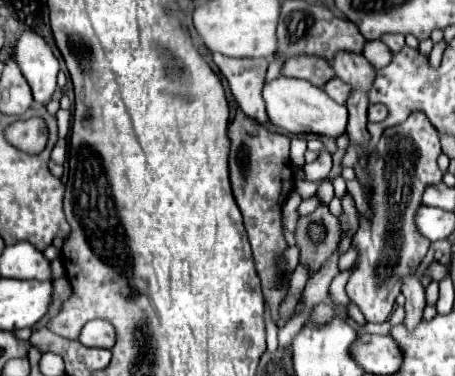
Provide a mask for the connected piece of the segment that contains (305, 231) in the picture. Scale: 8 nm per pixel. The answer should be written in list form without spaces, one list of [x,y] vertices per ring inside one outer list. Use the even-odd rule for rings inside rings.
[[[321,204],[313,214],[299,218],[295,238],[297,238],[297,246],[301,248],[301,262],[309,264],[311,274],[313,274],[333,254],[333,250],[335,250],[335,246],[339,242],[339,220],[329,214],[327,206]],[[313,222],[321,222],[321,224],[327,226],[325,236],[323,236],[323,240],[319,244],[313,244],[311,236],[309,236],[309,226]]]

